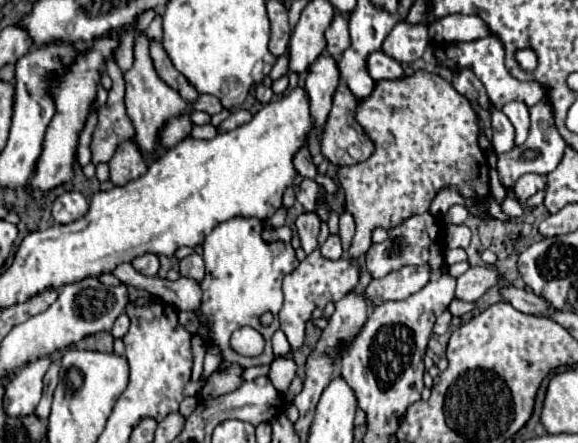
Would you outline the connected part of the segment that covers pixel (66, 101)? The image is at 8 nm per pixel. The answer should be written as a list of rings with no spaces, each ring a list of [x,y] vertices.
[[[112,34],[108,36],[100,36],[92,42],[92,46],[80,54],[80,58],[76,60],[74,66],[70,66],[68,70],[64,70],[64,78],[60,80],[60,86],[54,88],[54,96],[56,96],[56,116],[52,118],[46,138],[44,138],[44,150],[42,156],[36,164],[36,172],[30,178],[28,186],[34,190],[34,196],[42,196],[46,190],[68,182],[74,175],[73,163],[76,154],[76,142],[78,142],[78,134],[84,128],[86,122],[86,114],[90,108],[90,102],[96,98],[96,86],[98,86],[98,78],[100,78],[100,70],[104,68],[104,60],[106,56],[110,56],[116,48],[116,40],[112,38]]]

